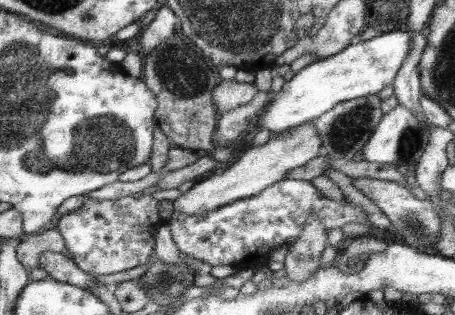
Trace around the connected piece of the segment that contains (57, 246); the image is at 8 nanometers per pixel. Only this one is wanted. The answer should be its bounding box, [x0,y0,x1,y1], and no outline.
[16,228,65,272]

